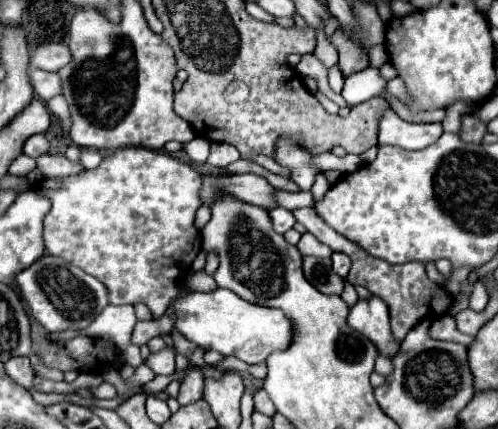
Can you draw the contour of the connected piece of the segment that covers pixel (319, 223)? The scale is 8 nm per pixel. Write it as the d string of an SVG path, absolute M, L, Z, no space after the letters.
M299 208L293 210L293 216L297 222L301 222L307 232L311 232L319 242L327 244L333 252L343 252L351 258L352 265L347 280L355 286L365 286L367 290L371 290L375 296L379 296L391 310L391 328L393 334L397 334L399 340L405 338L405 334L413 328L413 324L417 324L417 320L423 320L425 316L441 316L449 310L451 306L451 298L449 294L443 290L443 286L431 282L425 274L425 266L421 262L407 262L407 264L389 264L385 260L379 260L371 254L365 254L365 250L361 250L357 244L351 244L351 240L347 240L345 236L337 234L329 224L325 224L325 220L321 216L317 216L317 212L313 208Z

